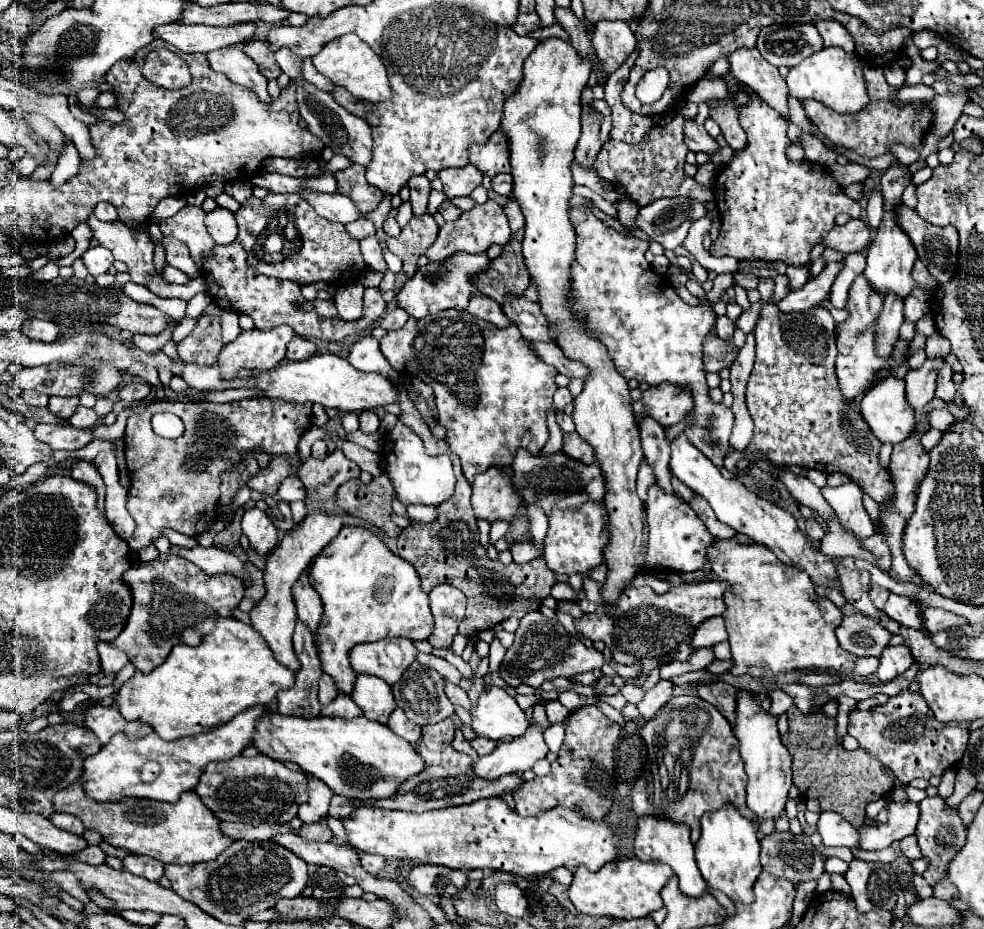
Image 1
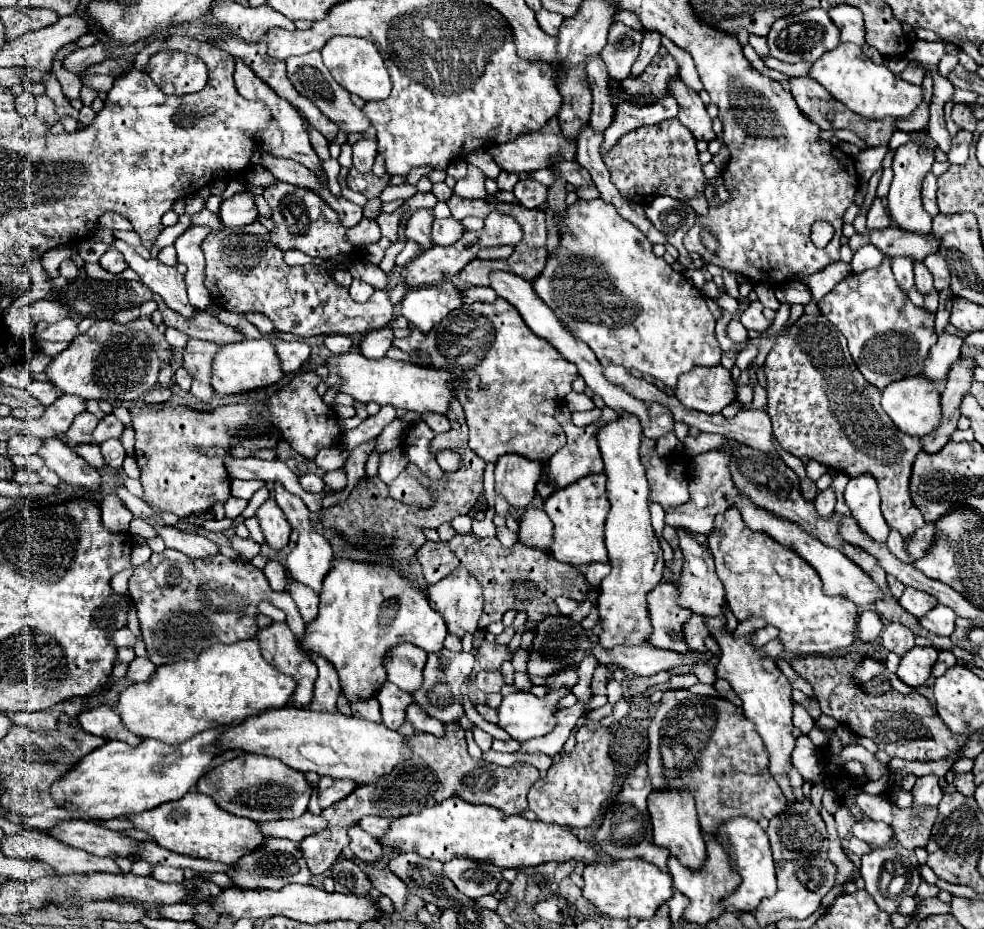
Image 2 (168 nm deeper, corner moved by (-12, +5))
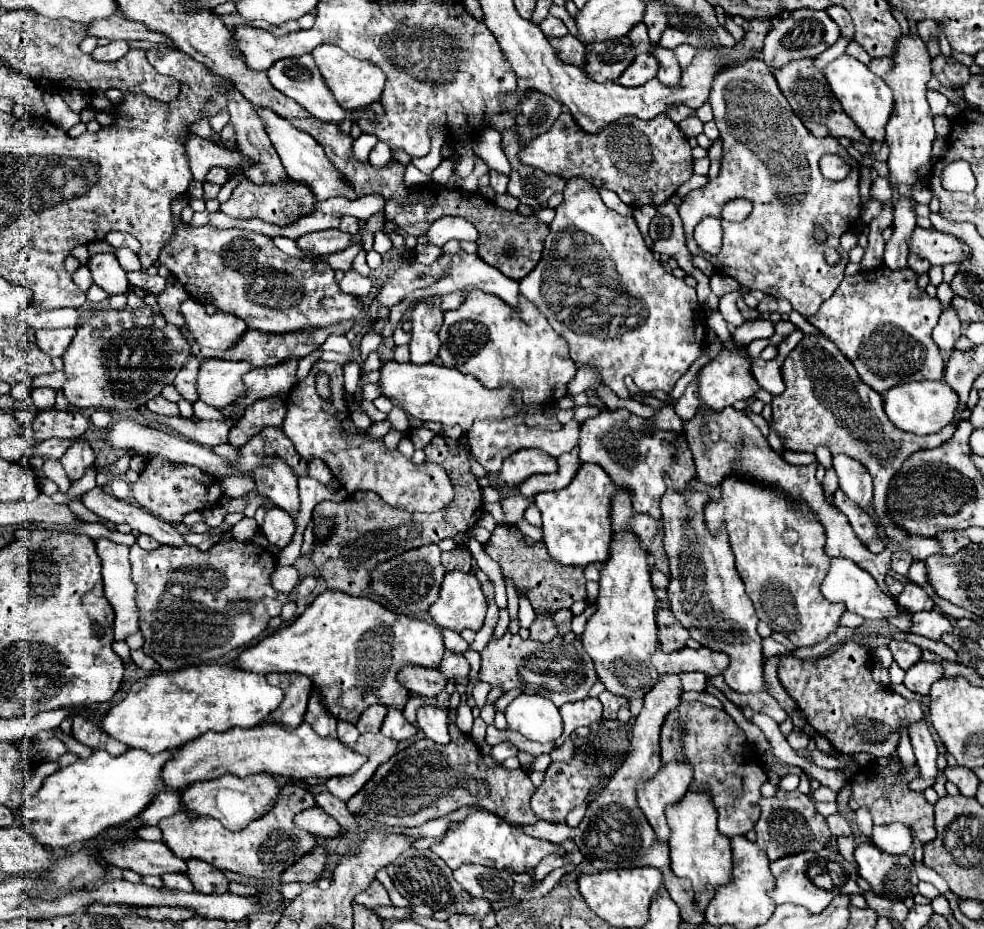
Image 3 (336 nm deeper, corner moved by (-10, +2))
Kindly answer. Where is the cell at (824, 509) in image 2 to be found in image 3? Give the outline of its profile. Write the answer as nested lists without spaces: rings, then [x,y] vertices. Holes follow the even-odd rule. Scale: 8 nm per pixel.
[[[830,468],[822,480],[822,486],[824,486],[824,492],[826,496],[832,496],[836,490],[838,490],[838,482],[836,482],[836,472]]]

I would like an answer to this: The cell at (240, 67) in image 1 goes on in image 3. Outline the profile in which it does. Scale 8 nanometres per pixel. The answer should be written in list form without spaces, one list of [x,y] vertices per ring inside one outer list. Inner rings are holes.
[[[258,108],[256,114],[262,120],[268,136],[272,140],[272,146],[278,152],[278,156],[280,156],[286,172],[288,172],[288,176],[296,184],[308,186],[312,190],[312,194],[314,194],[316,200],[328,200],[332,196],[344,196],[344,198],[350,198],[350,200],[358,198],[356,192],[342,182],[342,174],[334,168],[334,164],[326,158],[322,146],[310,134],[306,134],[304,130],[298,130],[286,118],[274,114],[274,110],[270,110],[270,108]]]

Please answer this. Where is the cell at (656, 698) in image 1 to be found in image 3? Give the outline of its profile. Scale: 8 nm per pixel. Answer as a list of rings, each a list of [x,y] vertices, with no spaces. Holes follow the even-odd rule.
[[[680,674],[682,690],[696,690],[702,692],[706,688],[706,674]]]

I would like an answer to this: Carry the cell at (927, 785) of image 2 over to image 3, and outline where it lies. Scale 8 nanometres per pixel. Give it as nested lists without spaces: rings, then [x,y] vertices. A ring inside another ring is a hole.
[[[920,722],[916,726],[910,726],[910,740],[912,740],[912,748],[916,754],[918,768],[920,768],[920,778],[936,778],[938,748],[928,730],[928,724]]]

